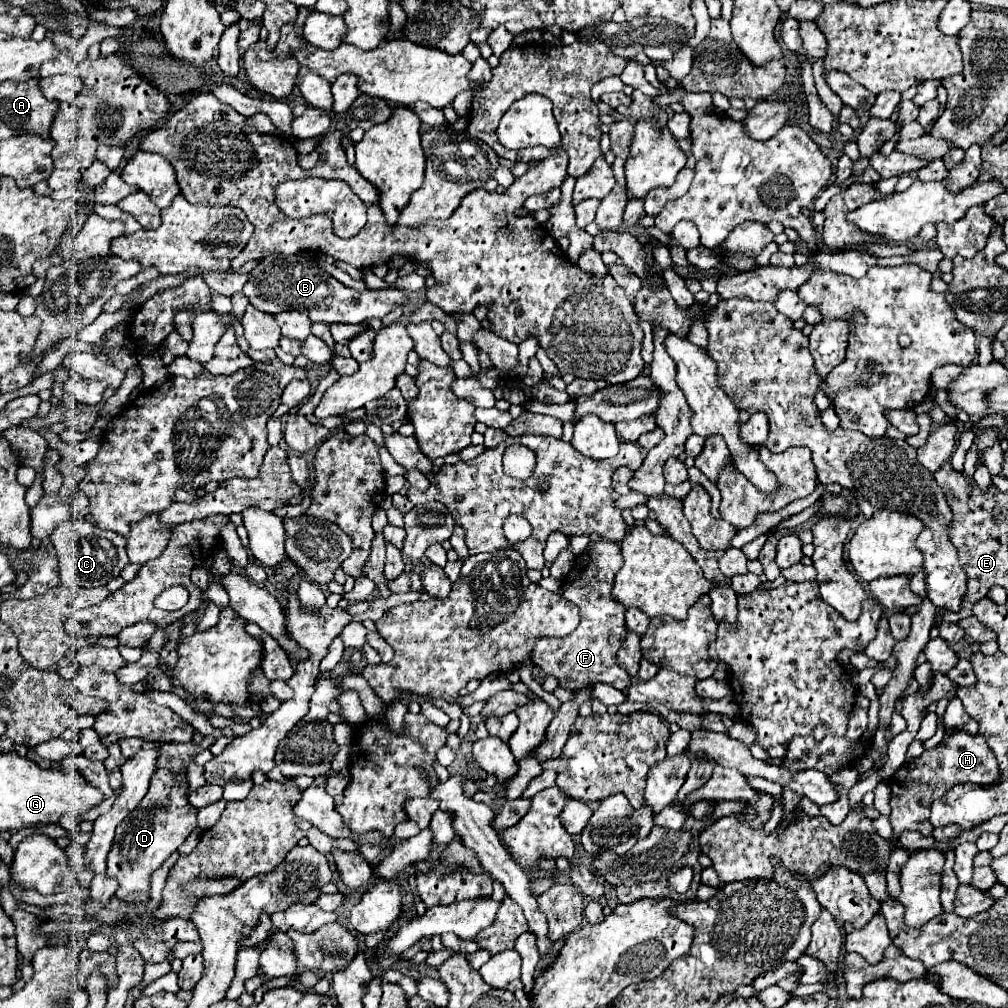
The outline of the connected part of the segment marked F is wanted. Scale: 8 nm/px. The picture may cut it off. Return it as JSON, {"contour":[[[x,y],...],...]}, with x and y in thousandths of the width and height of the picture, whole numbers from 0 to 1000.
{"contour":[[[606,536],[584,538],[584,542],[570,554],[568,563],[559,575],[559,591],[574,601],[576,617],[574,621],[557,635],[535,633],[529,641],[527,653],[529,659],[539,667],[553,671],[555,681],[563,685],[576,685],[580,681],[588,681],[592,677],[600,677],[618,685],[626,679],[626,673],[614,659],[610,657],[610,649],[618,639],[622,629],[620,623],[620,603],[608,597],[606,593],[606,577],[618,560],[616,544]]]}

